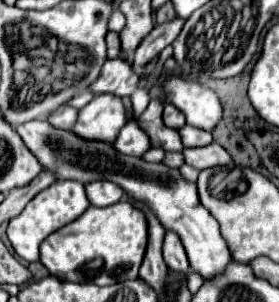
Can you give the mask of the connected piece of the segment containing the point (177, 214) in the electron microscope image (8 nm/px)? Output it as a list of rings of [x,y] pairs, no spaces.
[[[48,120],[24,122],[16,128],[16,132],[20,134],[28,150],[38,158],[38,162],[56,176],[56,180],[78,180],[82,184],[110,180],[118,184],[128,198],[146,204],[166,230],[172,230],[180,236],[190,260],[190,268],[200,272],[204,278],[220,274],[230,262],[230,250],[220,234],[216,218],[200,204],[196,182],[184,180],[178,168],[170,168],[162,162],[152,164],[136,156],[120,154],[108,142],[80,138],[72,130],[54,128]]]

